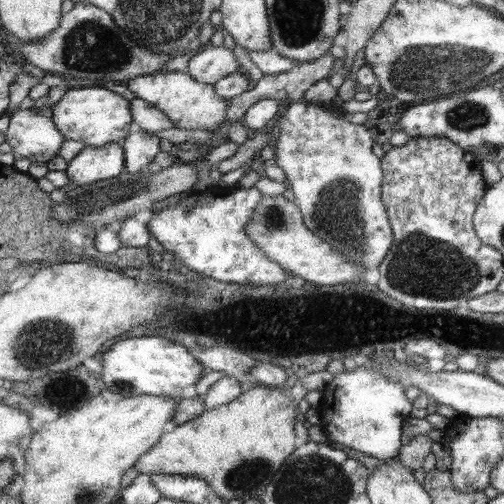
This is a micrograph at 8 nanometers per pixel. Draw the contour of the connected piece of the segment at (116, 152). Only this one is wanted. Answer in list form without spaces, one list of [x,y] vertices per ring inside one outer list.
[[[110,142],[100,148],[84,146],[67,164],[65,173],[74,184],[80,186],[119,177],[124,170],[126,152],[120,142]]]

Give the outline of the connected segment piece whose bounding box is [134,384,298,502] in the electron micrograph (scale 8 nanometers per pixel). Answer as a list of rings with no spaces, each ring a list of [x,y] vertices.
[[[256,384],[224,406],[206,410],[185,424],[171,426],[157,444],[136,462],[134,468],[140,475],[176,474],[198,477],[206,480],[216,495],[225,502],[233,499],[242,502],[259,501],[276,471],[291,457],[292,452],[297,450],[294,434],[294,424],[297,421],[298,406],[289,392],[282,393],[281,388]]]

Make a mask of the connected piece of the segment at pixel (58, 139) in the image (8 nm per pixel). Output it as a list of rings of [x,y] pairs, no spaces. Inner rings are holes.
[[[36,108],[18,109],[5,133],[6,141],[30,162],[47,163],[57,156],[65,141],[52,117],[41,115]]]

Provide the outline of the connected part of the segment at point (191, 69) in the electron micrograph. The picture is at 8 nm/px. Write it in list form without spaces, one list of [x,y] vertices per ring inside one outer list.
[[[209,44],[195,50],[189,60],[187,73],[196,82],[214,85],[225,76],[242,71],[242,66],[234,56],[233,50],[224,45],[214,47]]]

